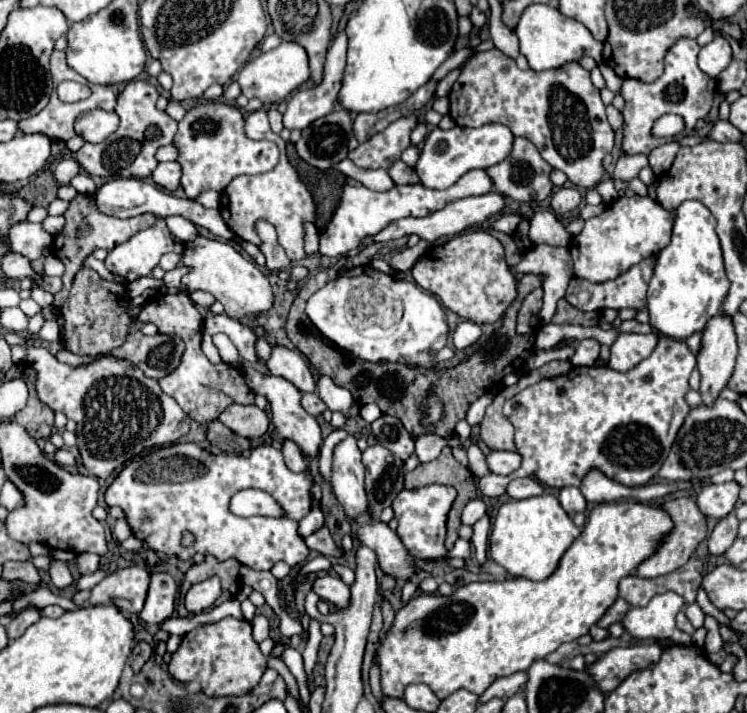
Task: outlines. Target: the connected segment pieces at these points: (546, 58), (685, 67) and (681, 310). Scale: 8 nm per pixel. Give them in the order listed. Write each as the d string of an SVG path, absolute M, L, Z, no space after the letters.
M530 5L522 13L516 35L520 39L520 53L528 59L530 67L534 71L544 71L544 69L556 69L562 67L564 63L578 61L584 55L590 55L596 59L596 63L602 61L602 43L592 37L592 33L578 23L576 19L564 17L558 9L550 5Z
M680 39L672 49L668 49L664 57L664 73L658 77L658 81L644 83L636 79L624 79L620 95L624 97L624 139L622 149L628 155L634 153L650 153L652 149L668 143L668 139L660 139L652 135L652 125L668 113L676 113L686 123L686 133L694 133L694 125L698 119L704 119L712 107L712 99L716 95L716 79L708 77L704 71L698 69L696 57L698 57L700 45L694 39Z
M684 201L674 215L672 239L658 253L654 275L648 287L650 325L672 339L686 339L702 331L708 317L720 311L720 305L730 289L724 273L722 249L714 231L716 219L700 201Z

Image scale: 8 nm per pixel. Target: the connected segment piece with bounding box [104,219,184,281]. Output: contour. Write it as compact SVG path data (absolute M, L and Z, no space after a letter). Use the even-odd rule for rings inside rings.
M158 219L152 227L136 233L126 243L114 247L104 265L112 271L122 275L126 281L136 281L138 277L146 277L158 265L164 253L182 253L184 241L176 239L164 219Z

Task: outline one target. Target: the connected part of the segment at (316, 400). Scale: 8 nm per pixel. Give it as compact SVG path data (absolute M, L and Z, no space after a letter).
M304 393L302 395L302 399L300 399L300 403L302 403L302 407L310 413L310 415L322 415L322 411L326 409L326 405L324 405L324 401L316 395L316 393Z

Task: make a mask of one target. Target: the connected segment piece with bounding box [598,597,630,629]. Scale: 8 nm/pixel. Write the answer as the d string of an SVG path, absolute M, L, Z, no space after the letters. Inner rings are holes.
M618 597L618 599L616 599L616 603L614 603L614 605L606 611L606 615L598 621L598 625L600 625L600 627L604 627L604 629L608 629L612 623L622 621L628 609L630 609L630 605L628 605L622 597Z

